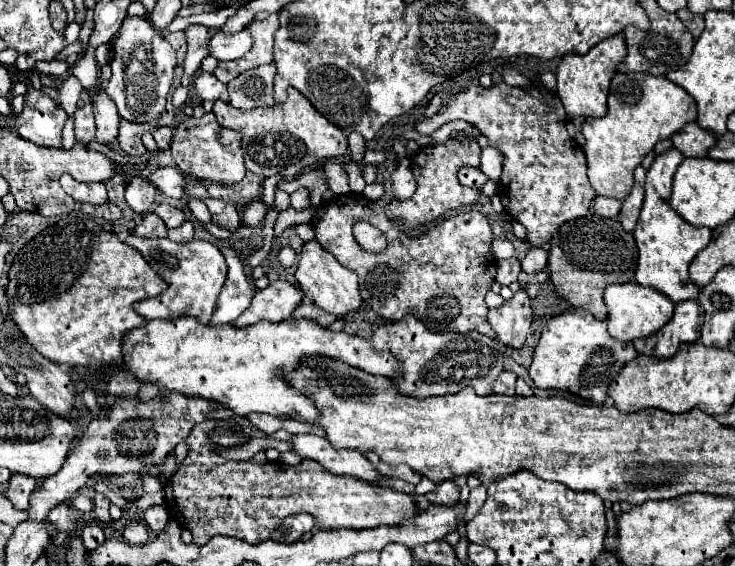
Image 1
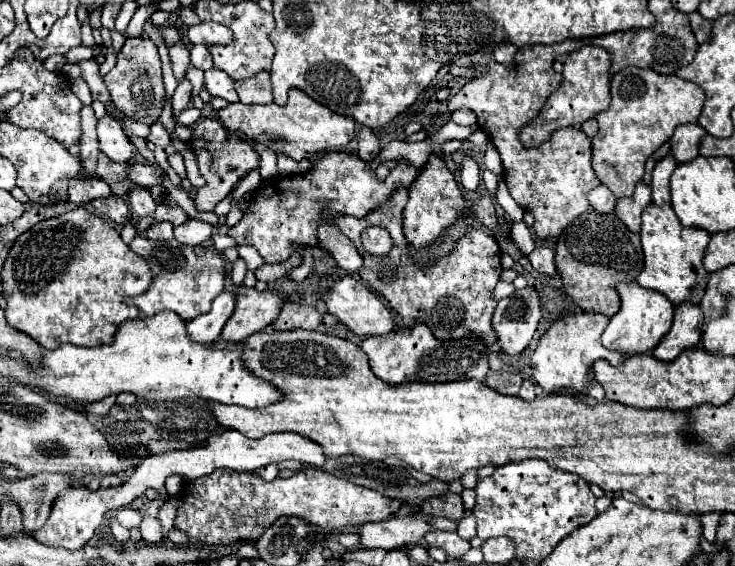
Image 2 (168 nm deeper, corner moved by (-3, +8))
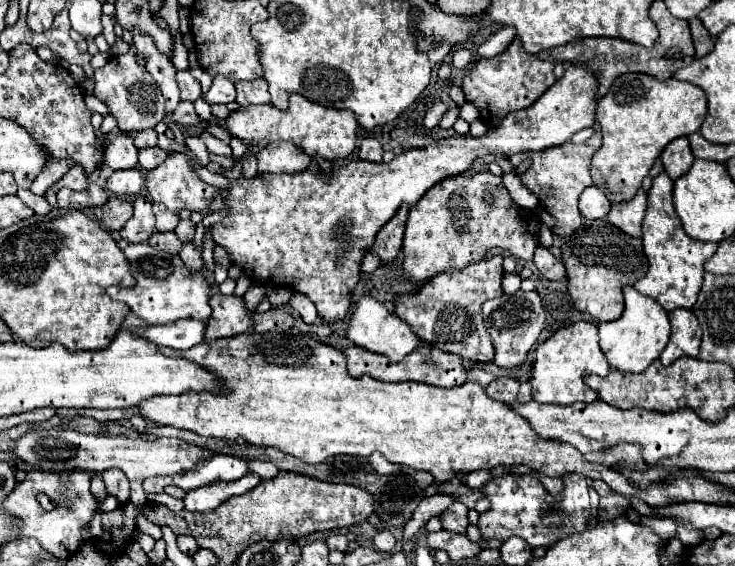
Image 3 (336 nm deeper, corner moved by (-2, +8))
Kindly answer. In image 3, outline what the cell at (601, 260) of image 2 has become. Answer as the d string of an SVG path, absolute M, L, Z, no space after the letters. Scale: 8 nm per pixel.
M606 219L588 221L576 233L570 235L562 247L562 263L568 275L568 291L574 307L586 313L592 321L614 321L624 311L622 287L634 285L646 275L646 255L642 251L642 239L634 239Z

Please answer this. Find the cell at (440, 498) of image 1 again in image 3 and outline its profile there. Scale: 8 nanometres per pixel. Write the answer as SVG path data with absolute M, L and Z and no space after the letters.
M454 501L442 515L442 525L446 531L454 531L454 533L466 533L466 527L468 527L468 509L460 503L460 501Z

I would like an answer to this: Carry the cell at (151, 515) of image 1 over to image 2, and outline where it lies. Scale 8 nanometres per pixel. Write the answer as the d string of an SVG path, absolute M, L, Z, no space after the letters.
M143 515L141 535L143 535L143 541L147 541L147 543L159 543L159 541L163 539L161 521L159 521L157 517L147 517L147 515Z

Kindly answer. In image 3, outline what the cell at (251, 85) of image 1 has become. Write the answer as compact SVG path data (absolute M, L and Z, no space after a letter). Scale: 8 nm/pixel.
M252 79L252 81L238 81L236 83L236 103L240 107L258 105L258 103L270 103L268 85L264 79Z

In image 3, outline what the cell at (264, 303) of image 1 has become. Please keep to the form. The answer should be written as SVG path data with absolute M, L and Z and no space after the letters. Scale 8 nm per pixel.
M212 295L210 297L212 315L206 323L204 341L220 339L220 337L234 337L240 333L248 333L252 329L250 313L244 307L244 301L234 295Z

